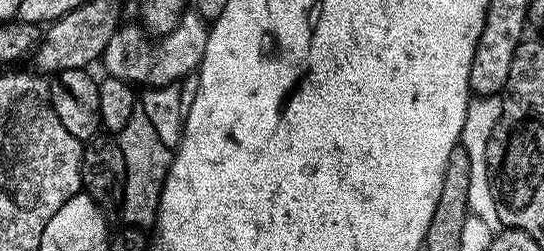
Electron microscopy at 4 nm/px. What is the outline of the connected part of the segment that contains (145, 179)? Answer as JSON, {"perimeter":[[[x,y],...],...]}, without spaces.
{"perimeter":[[[141,103],[135,106],[132,118],[118,133],[117,141],[123,152],[125,164],[124,200],[121,216],[126,225],[136,229],[148,229],[156,223],[159,196],[165,183],[166,172],[172,162],[172,149],[160,140],[155,127],[145,115]]]}

